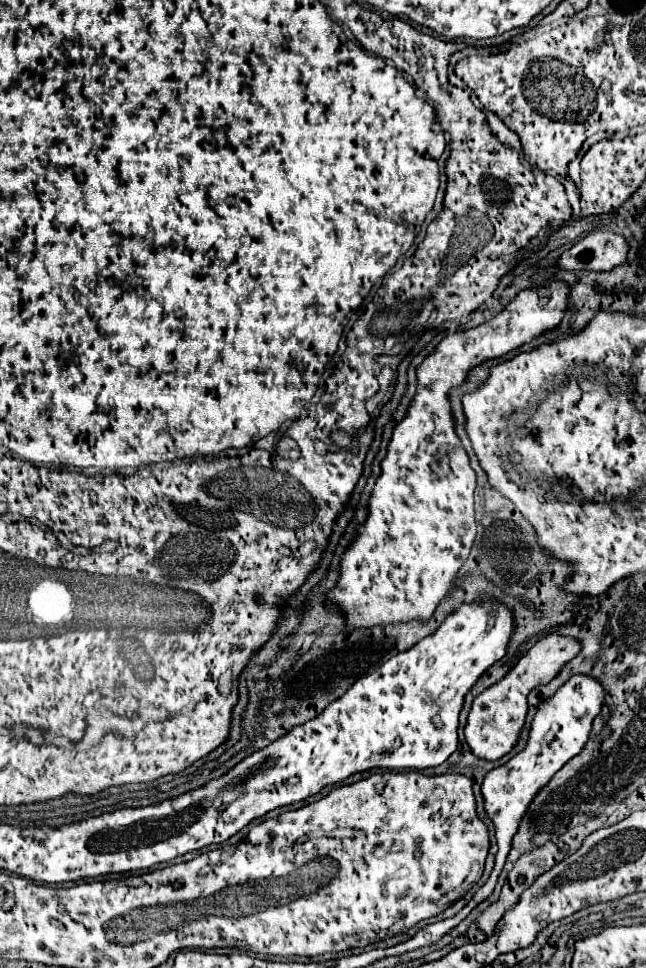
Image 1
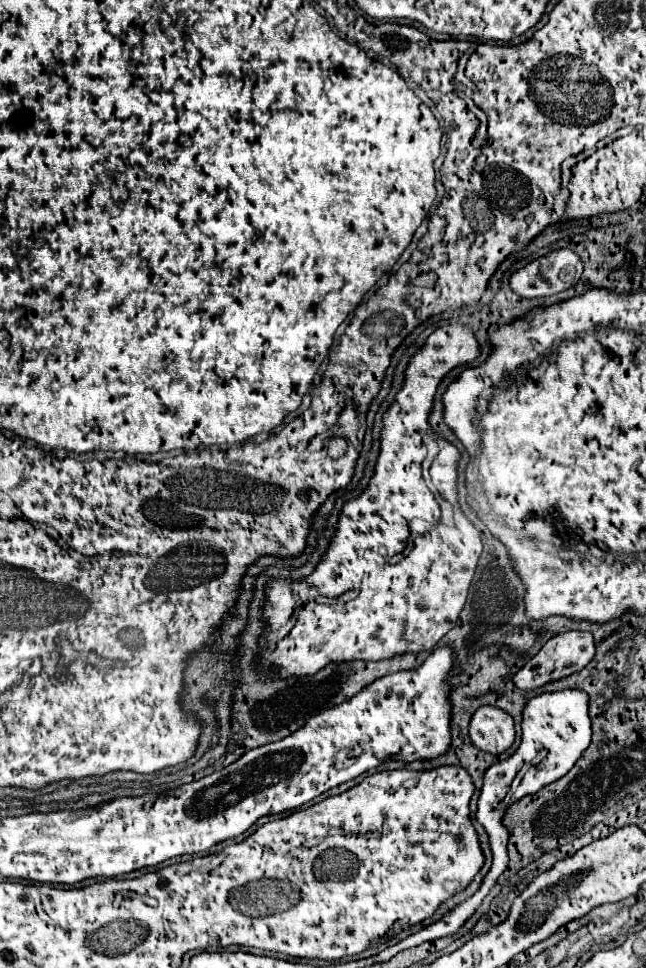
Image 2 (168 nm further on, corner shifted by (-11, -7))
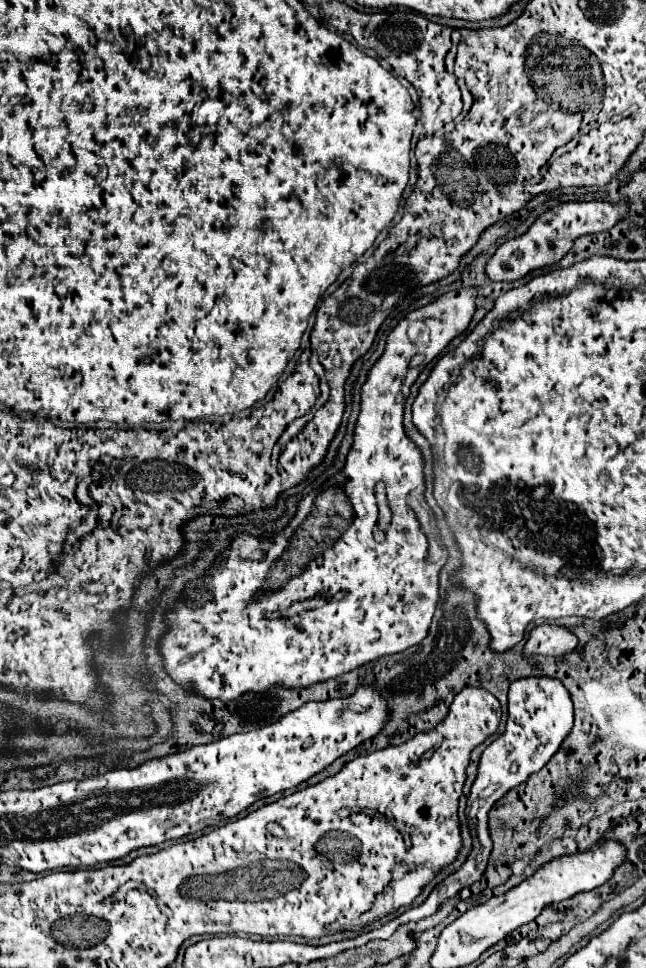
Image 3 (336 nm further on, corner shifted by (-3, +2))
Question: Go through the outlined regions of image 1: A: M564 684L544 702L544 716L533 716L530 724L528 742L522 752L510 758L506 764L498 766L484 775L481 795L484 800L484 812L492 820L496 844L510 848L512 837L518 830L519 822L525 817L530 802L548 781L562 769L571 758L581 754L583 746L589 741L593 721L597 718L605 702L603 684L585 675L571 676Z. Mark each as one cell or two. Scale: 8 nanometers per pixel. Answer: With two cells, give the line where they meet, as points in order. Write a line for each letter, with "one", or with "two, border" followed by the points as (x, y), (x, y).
A: one

